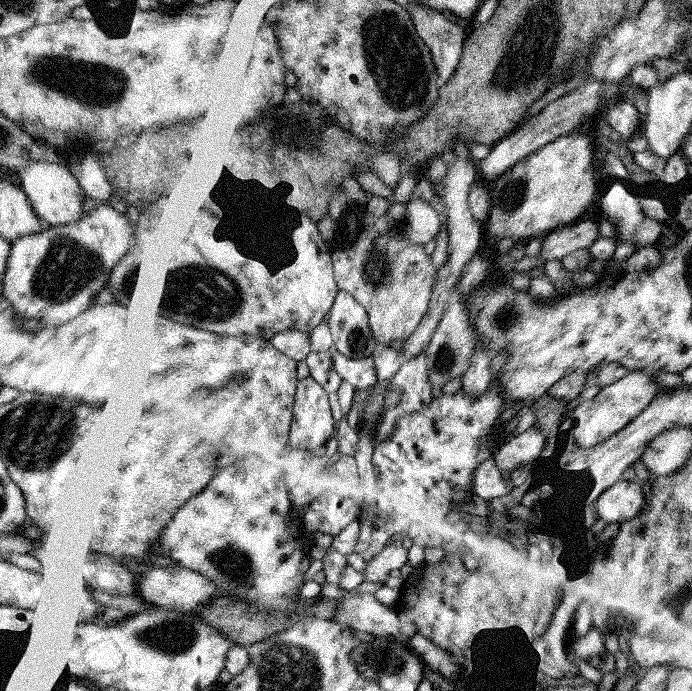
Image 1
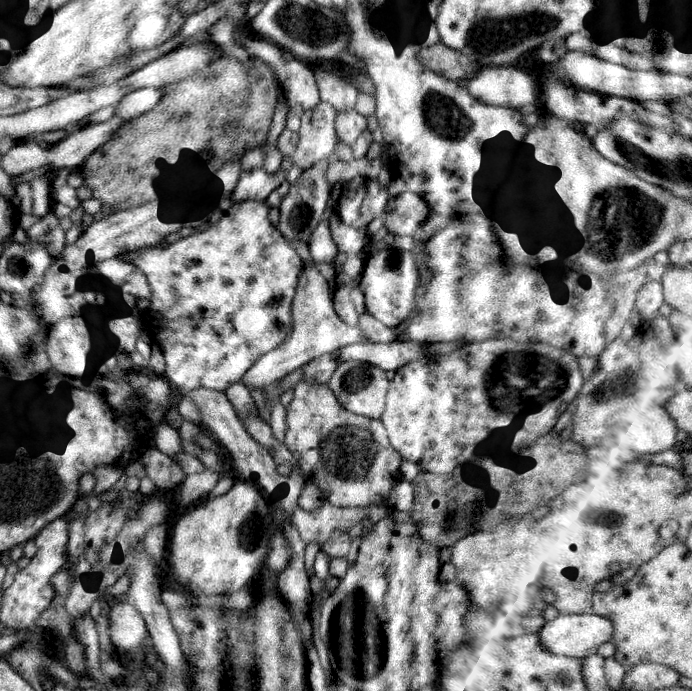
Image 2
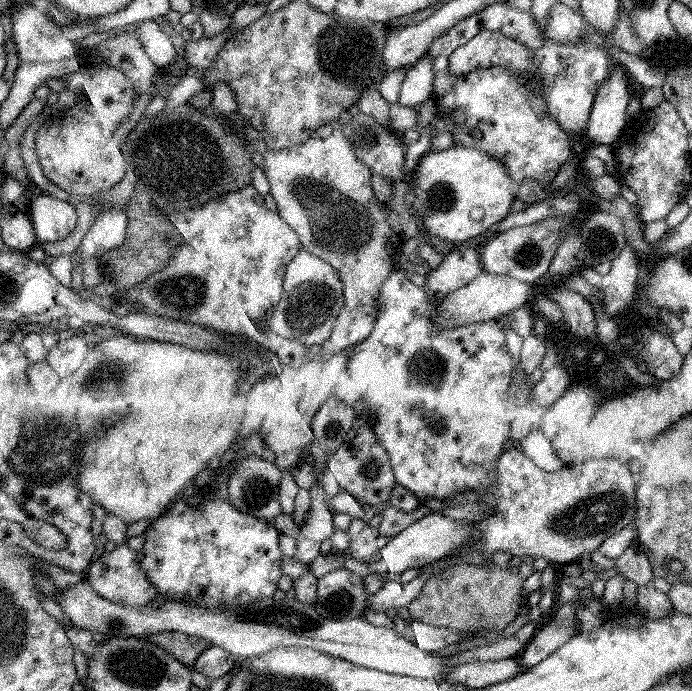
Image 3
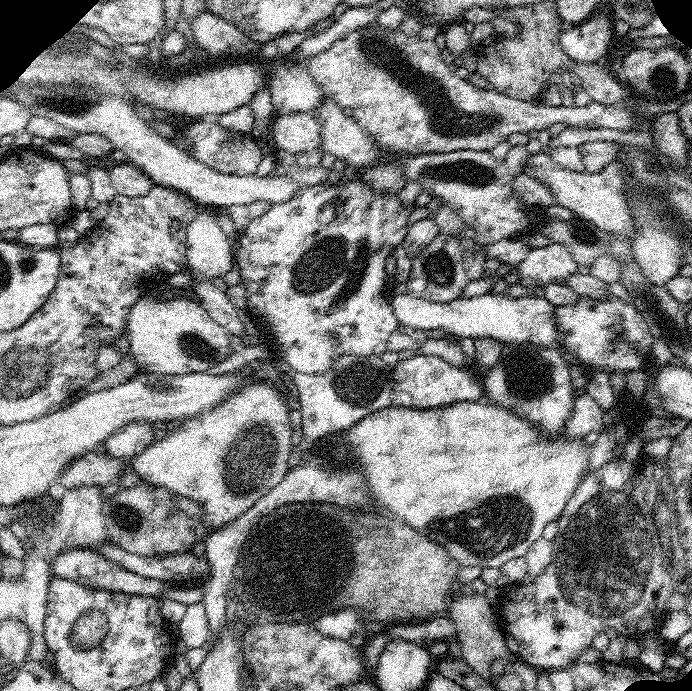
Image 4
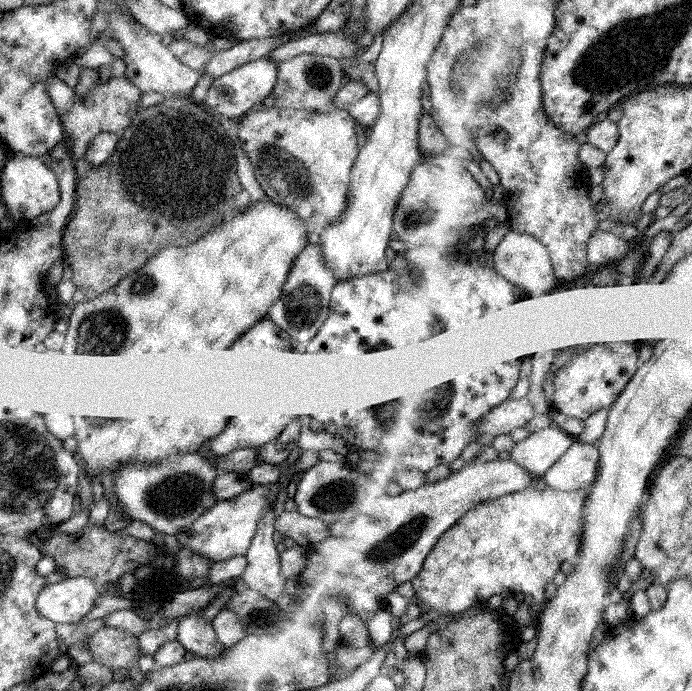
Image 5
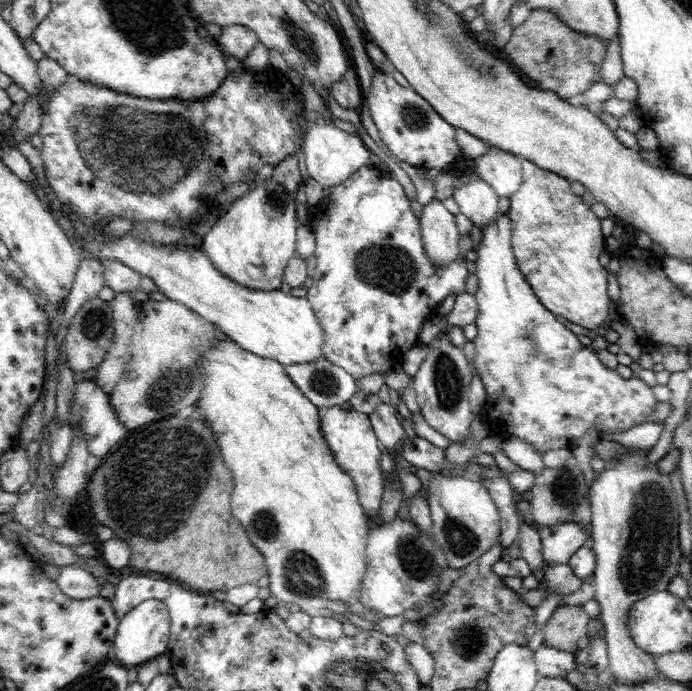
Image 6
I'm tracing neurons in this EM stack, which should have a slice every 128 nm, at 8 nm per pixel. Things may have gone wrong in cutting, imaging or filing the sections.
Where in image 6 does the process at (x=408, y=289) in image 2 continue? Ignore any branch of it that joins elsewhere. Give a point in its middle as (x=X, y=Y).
(x=353, y=442)

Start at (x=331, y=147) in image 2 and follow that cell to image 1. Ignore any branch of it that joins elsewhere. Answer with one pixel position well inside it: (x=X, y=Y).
(x=392, y=558)

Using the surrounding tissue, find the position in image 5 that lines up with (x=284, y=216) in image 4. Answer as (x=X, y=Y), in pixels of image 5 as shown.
(x=505, y=397)

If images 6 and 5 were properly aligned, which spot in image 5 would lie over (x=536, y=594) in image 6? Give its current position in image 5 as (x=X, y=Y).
(x=132, y=607)

